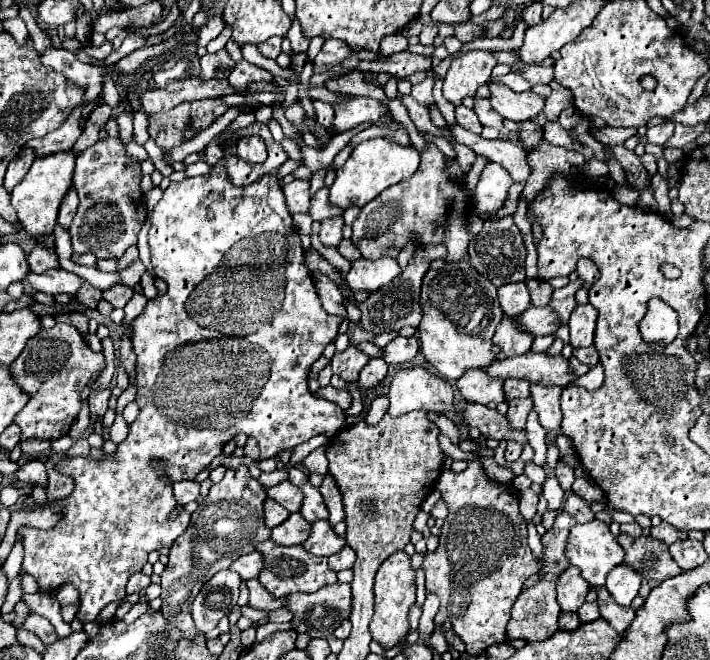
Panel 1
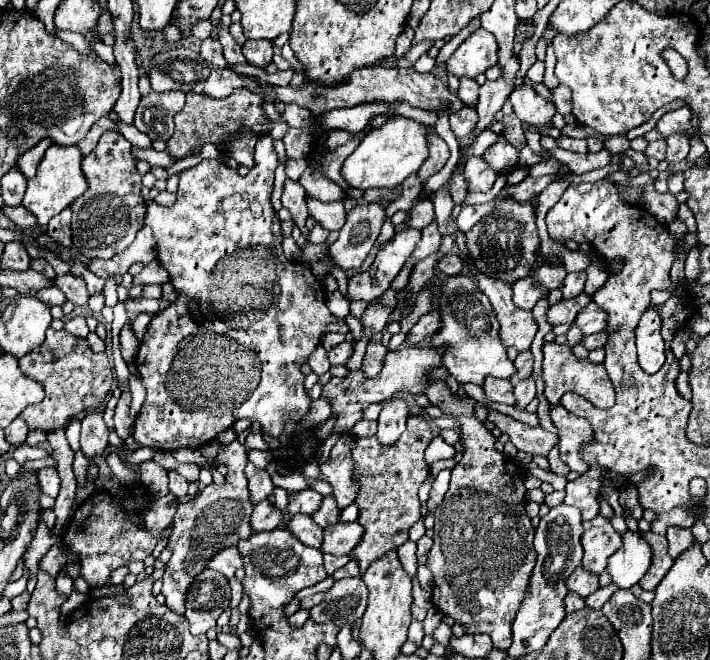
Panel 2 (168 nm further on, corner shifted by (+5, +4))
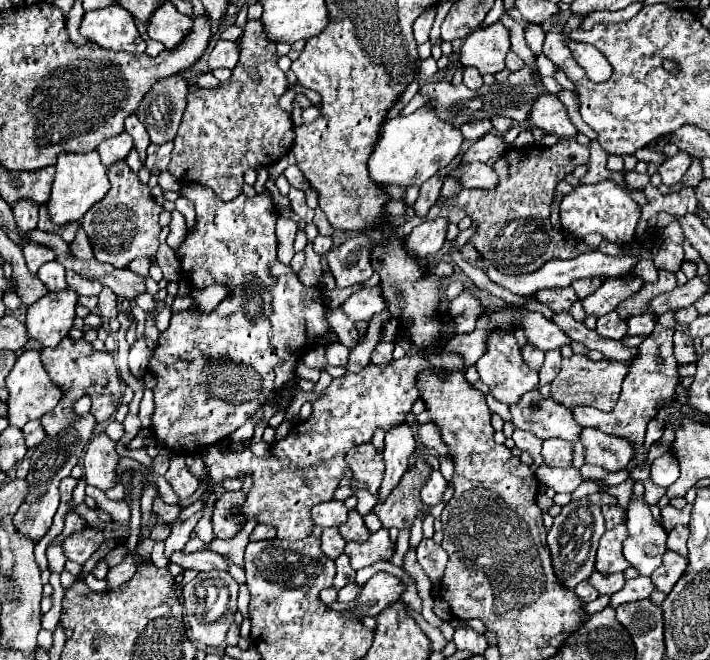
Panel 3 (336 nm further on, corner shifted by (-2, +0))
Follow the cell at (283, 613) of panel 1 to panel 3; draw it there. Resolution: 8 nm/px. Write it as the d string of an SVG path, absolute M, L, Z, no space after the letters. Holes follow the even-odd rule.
M355 583L345 585L345 587L339 589L339 593L337 593L337 601L339 601L339 603L351 603L359 591L361 591L361 587L355 585Z

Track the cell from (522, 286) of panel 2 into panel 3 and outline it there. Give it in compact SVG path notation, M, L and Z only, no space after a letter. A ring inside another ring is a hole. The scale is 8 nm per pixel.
M563 287L563 289L541 289L535 299L543 305L547 305L553 313L559 311L569 311L573 301L577 301L577 295L573 287Z

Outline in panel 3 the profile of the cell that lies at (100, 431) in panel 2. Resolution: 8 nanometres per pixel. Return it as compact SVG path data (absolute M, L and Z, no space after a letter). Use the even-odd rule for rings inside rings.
M105 433L93 435L83 455L83 469L85 481L99 489L109 489L117 483L115 479L115 465L119 455L115 453L115 441L109 439Z

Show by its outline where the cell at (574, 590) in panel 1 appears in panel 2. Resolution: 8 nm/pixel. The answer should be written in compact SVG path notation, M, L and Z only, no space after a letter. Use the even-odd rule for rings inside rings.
M578 567L570 577L568 577L568 589L576 591L582 597L588 597L590 593L594 593L600 583L598 583L598 575L592 575L590 571L584 571L582 567Z

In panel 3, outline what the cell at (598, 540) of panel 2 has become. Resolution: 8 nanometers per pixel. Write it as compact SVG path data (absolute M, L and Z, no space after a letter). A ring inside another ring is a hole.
M615 525L611 531L605 531L605 535L599 541L597 561L595 561L595 569L599 573L619 573L629 567L629 563L621 553L621 543L625 537L627 537L625 525Z

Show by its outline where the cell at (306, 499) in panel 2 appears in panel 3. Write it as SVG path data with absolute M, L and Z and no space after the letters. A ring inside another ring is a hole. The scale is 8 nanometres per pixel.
M331 499L327 503L315 505L311 509L311 519L319 527L337 527L339 523L343 523L343 519L347 519L347 507L343 505L343 501Z

